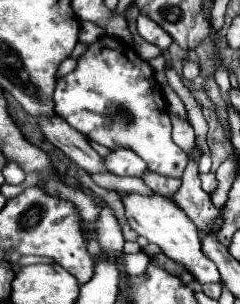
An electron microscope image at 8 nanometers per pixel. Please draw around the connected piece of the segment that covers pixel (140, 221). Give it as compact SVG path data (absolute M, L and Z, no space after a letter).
M123 194L121 200L125 206L125 218L139 236L147 238L151 244L157 244L163 250L163 254L167 254L171 260L175 260L181 266L185 266L187 270L191 270L191 274L195 276L197 282L205 284L205 282L221 280L215 264L211 260L207 260L207 256L203 256L201 240L197 236L197 226L187 218L187 214L171 198L161 196L161 194L151 194L151 196Z

